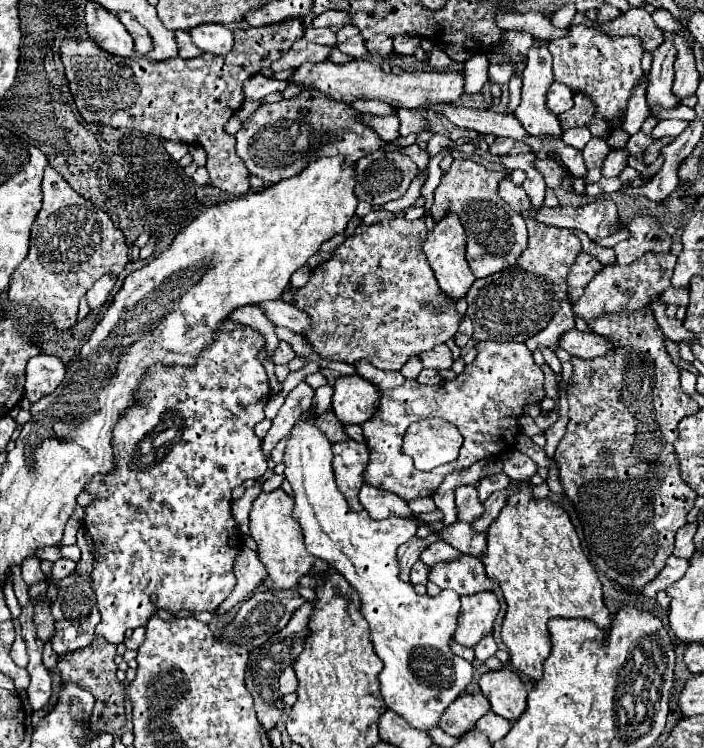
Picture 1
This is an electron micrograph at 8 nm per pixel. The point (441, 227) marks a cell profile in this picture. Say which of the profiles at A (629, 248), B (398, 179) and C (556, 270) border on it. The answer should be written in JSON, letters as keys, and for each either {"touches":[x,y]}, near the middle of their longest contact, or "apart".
{"A":"apart","B":"apart","C":{"touches":[469,288]}}

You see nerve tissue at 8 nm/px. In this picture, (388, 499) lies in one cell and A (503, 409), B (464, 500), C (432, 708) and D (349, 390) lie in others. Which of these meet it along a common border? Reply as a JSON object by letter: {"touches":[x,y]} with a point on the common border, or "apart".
{"A":{"touches":[386,490]},"B":"apart","C":{"touches":[384,518]},"D":"apart"}

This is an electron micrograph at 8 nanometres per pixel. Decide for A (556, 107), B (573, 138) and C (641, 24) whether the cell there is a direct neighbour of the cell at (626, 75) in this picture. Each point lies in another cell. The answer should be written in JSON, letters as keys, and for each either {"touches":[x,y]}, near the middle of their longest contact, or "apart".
{"A":{"touches":[564,85]},"B":{"touches":[589,131]},"C":{"touches":[611,37]}}

